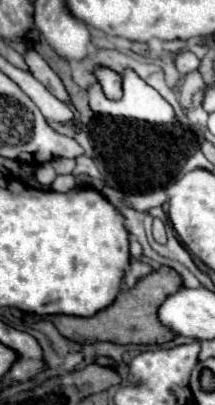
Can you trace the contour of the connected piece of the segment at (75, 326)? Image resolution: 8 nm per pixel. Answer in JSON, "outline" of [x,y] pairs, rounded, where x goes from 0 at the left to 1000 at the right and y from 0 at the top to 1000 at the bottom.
{"outline":[[[749,659],[721,674],[656,689],[628,714],[553,723],[553,728],[619,728],[609,748],[600,748],[600,733],[544,733],[516,758],[498,758],[488,768],[460,768],[451,778],[433,778],[414,788],[321,783],[321,778],[237,778],[228,788],[256,798],[265,812],[284,812],[284,827],[302,827],[312,837],[358,842],[358,847],[414,847],[414,842],[526,842],[526,847],[563,847],[563,852],[581,852],[581,847],[637,847],[637,852],[647,847],[674,847],[674,852],[777,847],[814,832],[814,822],[740,793],[730,768],[740,768],[740,753],[758,753],[758,743],[795,723],[823,723],[842,709],[851,709],[842,679],[795,659]]]}

